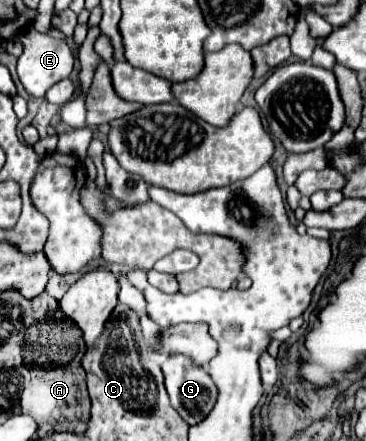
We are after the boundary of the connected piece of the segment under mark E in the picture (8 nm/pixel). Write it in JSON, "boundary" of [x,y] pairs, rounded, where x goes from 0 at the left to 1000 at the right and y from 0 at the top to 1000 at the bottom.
{"boundary":[[[71,57],[71,66],[49,79],[49,88],[66,102],[66,120],[49,129],[49,175],[82,215],[120,220],[131,197],[142,197],[148,188],[158,188],[191,170],[197,147],[202,147],[197,111],[186,107],[180,88],[109,79],[87,57]]]}

